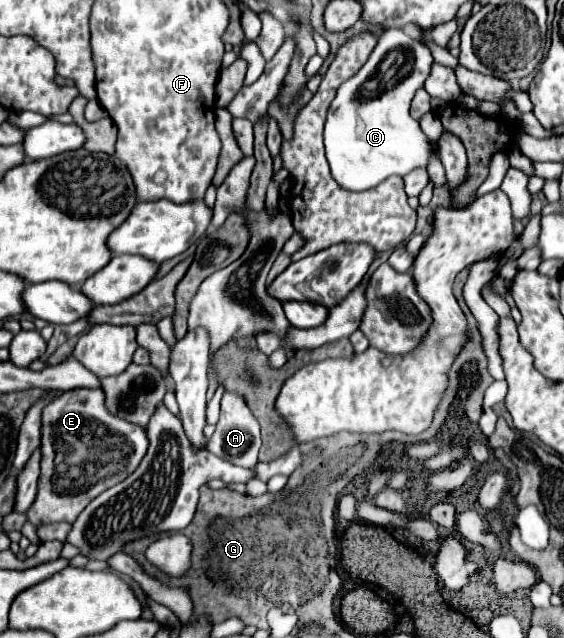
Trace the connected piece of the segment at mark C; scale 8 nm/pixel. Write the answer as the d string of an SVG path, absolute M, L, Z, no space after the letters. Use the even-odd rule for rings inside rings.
M391 28L381 34L375 50L367 58L367 62L359 68L359 72L339 86L337 96L333 98L327 112L323 138L325 138L325 152L327 152L327 162L331 166L331 174L341 188L363 192L381 184L389 176L403 176L409 174L415 166L423 166L423 168L427 166L429 154L437 150L437 144L433 144L421 132L417 120L411 118L409 104L415 92L423 88L427 76L431 74L431 64L433 64L433 56L425 44L407 36L401 28Z

